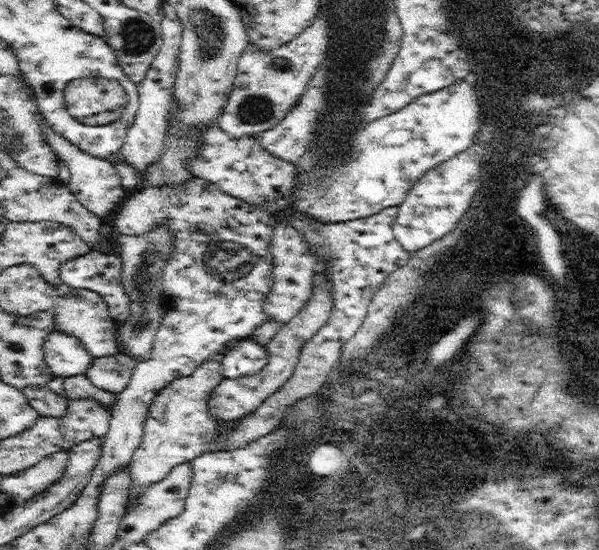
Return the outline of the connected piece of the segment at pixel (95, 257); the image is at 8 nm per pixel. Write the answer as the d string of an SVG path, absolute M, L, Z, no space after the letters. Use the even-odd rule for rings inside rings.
M90 252L86 256L80 256L80 258L72 260L72 262L68 262L60 270L60 274L62 274L64 284L70 284L70 286L80 288L80 290L92 290L92 292L102 294L104 300L108 302L110 312L116 318L116 322L122 324L130 316L130 296L126 294L126 286L124 286L124 280L122 280L122 274L124 274L124 260L122 260L122 256Z

